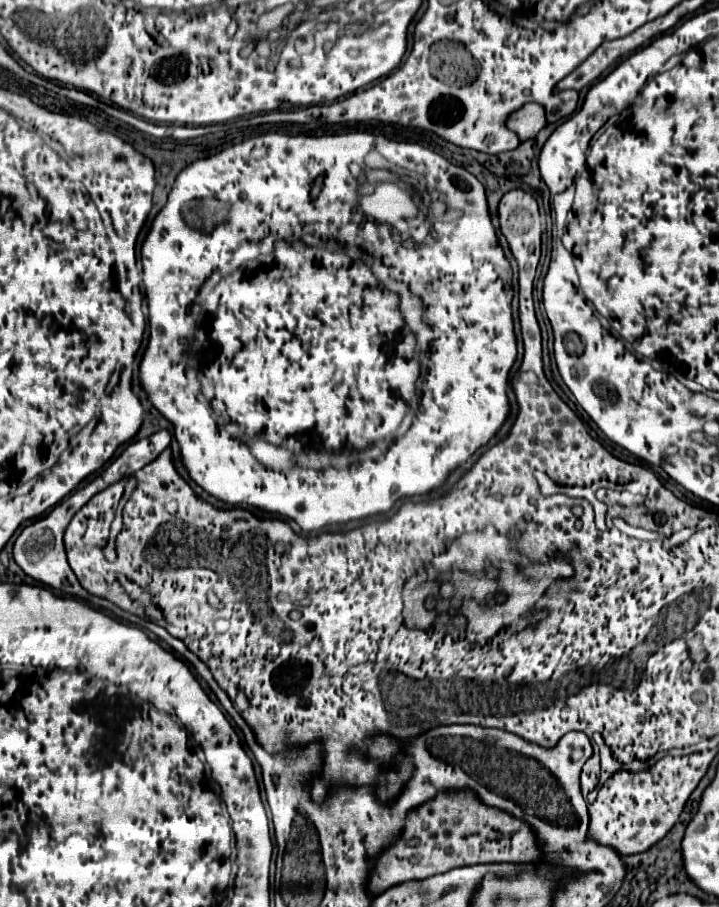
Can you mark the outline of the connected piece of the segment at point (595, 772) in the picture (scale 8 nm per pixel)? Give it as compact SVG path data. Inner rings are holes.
M594 742L594 756L584 764L582 768L582 776L580 776L580 784L582 784L582 792L584 796L596 788L600 778L600 754L598 754L598 746Z

